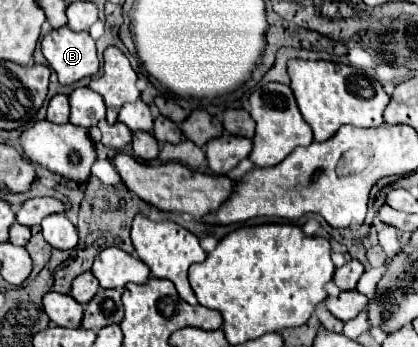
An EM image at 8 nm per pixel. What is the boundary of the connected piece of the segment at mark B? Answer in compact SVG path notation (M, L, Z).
M68 26L44 36L42 54L50 68L56 70L60 84L74 84L84 76L98 74L100 68L92 36L88 32L74 32Z

